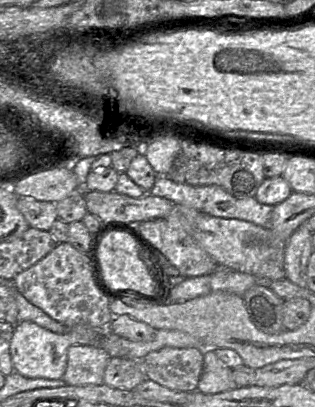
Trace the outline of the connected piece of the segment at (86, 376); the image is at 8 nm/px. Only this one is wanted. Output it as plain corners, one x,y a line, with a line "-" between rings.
76,344
68,348
62,380
67,386
101,385
111,355
99,345

